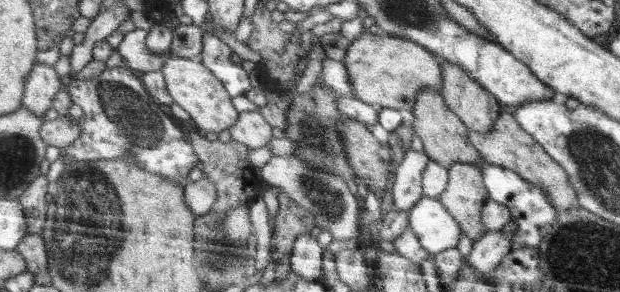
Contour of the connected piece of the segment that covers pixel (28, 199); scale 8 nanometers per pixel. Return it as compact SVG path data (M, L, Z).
M46 174L40 175L27 189L27 193L20 197L32 234L43 234L49 221L49 193L51 182Z

